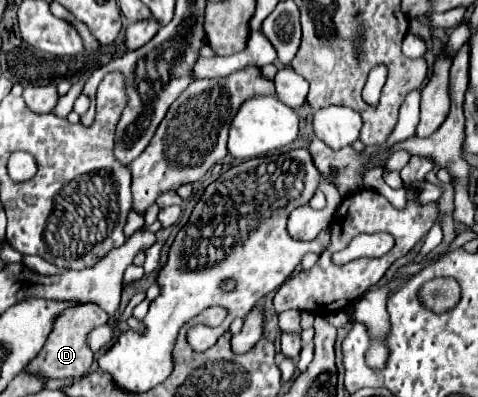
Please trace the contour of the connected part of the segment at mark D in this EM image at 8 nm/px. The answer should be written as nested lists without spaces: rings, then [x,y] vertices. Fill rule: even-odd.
[[[81,304],[77,308],[69,308],[55,320],[55,326],[53,326],[43,350],[35,356],[35,360],[31,360],[27,370],[45,374],[49,378],[67,378],[67,376],[79,378],[79,376],[87,374],[93,364],[93,352],[87,344],[87,336],[97,326],[103,326],[107,320],[109,320],[109,314],[103,312],[103,308],[99,308],[97,304]]]

